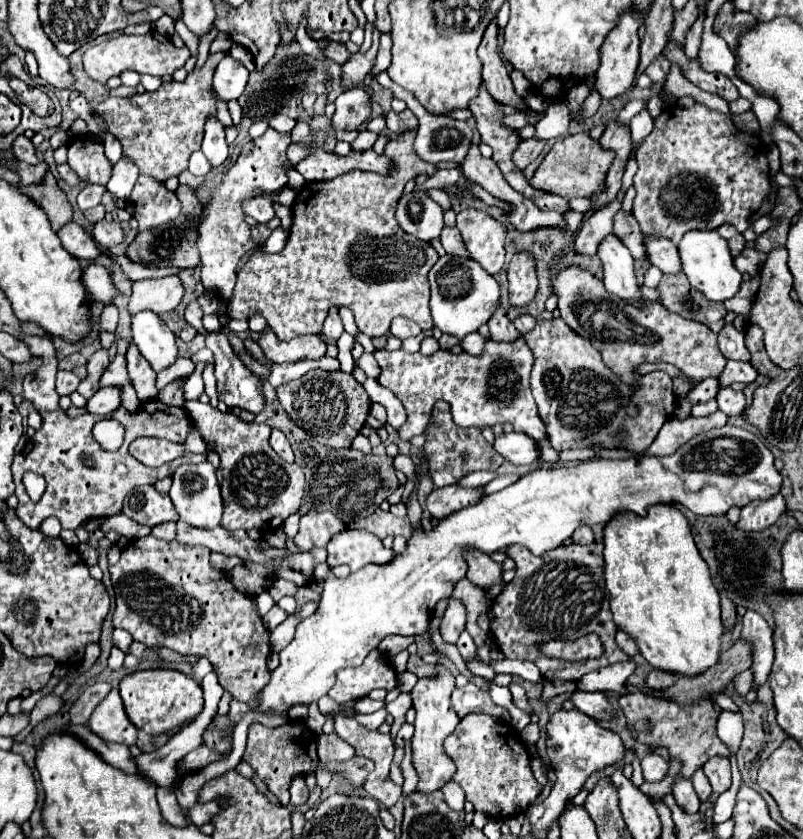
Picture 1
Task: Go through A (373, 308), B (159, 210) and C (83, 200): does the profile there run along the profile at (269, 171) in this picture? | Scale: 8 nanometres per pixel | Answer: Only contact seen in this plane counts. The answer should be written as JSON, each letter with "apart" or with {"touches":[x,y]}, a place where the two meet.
{"A":{"touches":[234,286]},"B":"apart","C":"apart"}

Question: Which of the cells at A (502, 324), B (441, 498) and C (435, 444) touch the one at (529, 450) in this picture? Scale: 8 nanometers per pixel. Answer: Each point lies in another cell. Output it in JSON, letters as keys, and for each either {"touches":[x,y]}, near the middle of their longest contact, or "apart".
{"A":"apart","B":"apart","C":{"touches":[497,453]}}

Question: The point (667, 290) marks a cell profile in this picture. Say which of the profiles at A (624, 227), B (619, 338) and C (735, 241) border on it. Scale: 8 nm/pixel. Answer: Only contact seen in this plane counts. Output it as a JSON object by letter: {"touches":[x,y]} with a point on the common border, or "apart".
{"A":"apart","B":{"touches":[688,319]},"C":"apart"}

